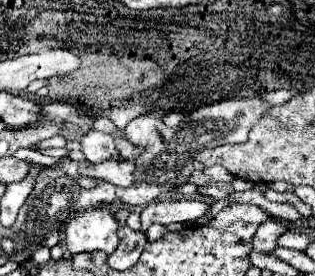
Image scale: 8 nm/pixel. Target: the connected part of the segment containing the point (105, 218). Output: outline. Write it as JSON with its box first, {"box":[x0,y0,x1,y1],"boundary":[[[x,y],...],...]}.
{"box":[65,209,119,255],"boundary":[[[87,209],[69,219],[65,227],[65,243],[71,255],[95,249],[113,253],[119,245],[117,229],[119,223],[109,209]]]}

